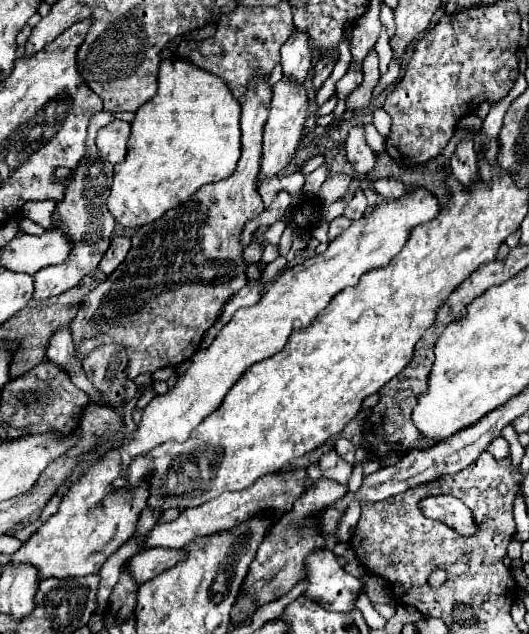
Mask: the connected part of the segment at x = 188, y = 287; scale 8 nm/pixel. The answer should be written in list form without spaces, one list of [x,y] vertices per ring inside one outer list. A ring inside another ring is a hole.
[[[263,75],[263,79],[251,83],[251,89],[247,89],[245,99],[241,101],[241,159],[233,175],[219,183],[201,187],[187,203],[183,203],[183,207],[167,211],[167,215],[155,219],[155,223],[147,223],[147,227],[139,227],[131,237],[133,247],[127,253],[127,259],[107,277],[107,281],[85,295],[77,317],[71,323],[71,335],[79,361],[83,361],[87,353],[99,345],[121,343],[129,355],[127,373],[131,379],[135,379],[139,373],[153,373],[167,365],[179,365],[191,359],[199,349],[203,333],[215,323],[229,297],[247,285],[239,235],[243,225],[265,209],[257,193],[257,179],[263,147],[261,135],[273,95],[267,79],[269,75]]]

